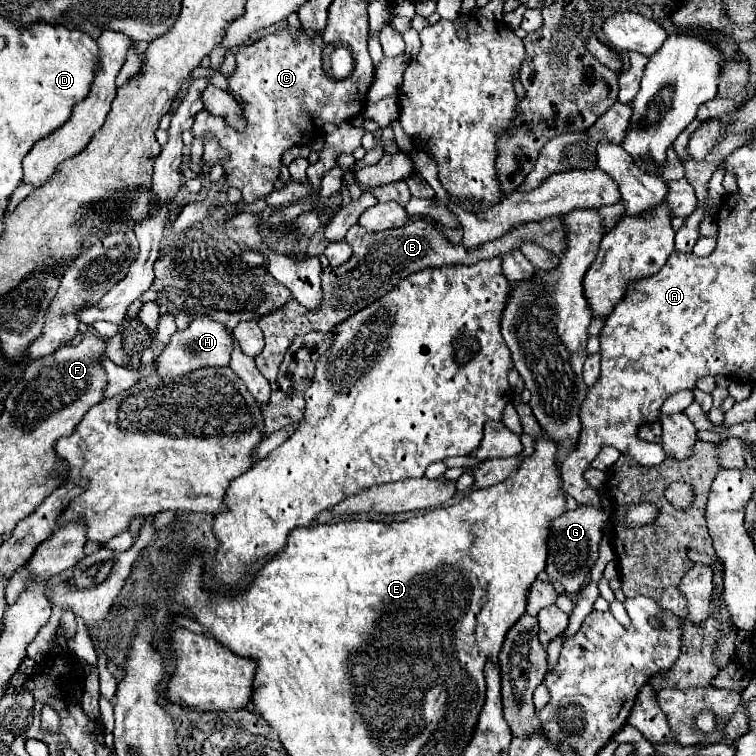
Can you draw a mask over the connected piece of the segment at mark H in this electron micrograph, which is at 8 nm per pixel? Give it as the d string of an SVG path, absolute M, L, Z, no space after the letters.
M209 313L197 315L185 331L177 331L163 353L157 357L157 375L183 377L201 367L227 367L231 355L231 329L227 329L221 321L215 321Z

